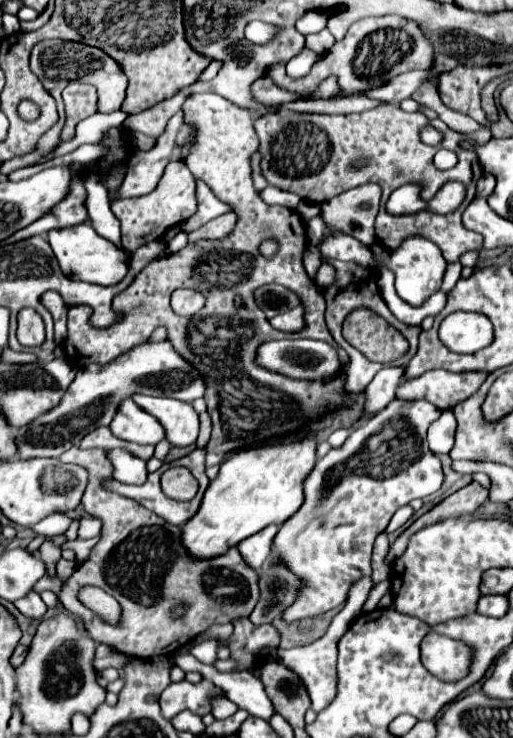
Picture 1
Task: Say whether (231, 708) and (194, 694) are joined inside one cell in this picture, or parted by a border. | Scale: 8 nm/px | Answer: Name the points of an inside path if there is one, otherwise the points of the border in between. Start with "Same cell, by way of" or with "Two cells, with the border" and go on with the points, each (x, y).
Two cells, with the border (211, 713), (211, 700), (215, 696), (223, 696)

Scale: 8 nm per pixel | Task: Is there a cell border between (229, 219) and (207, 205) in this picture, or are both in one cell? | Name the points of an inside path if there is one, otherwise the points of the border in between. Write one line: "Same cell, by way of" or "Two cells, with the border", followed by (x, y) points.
Two cells, with the border (188, 233), (191, 233), (192, 231), (197, 231), (200, 227), (203, 227), (206, 223), (208, 223), (209, 220), (212, 220), (222, 214), (233, 211)

